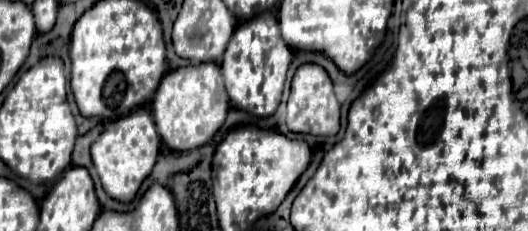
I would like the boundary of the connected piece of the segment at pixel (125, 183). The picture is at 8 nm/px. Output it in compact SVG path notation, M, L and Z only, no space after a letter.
M138 107L136 111L130 111L128 115L116 121L106 121L102 133L92 143L90 149L92 149L92 161L96 165L96 171L100 175L106 193L118 201L132 201L144 177L150 175L156 163L156 157L160 153L160 135L156 131L156 123L150 111Z

